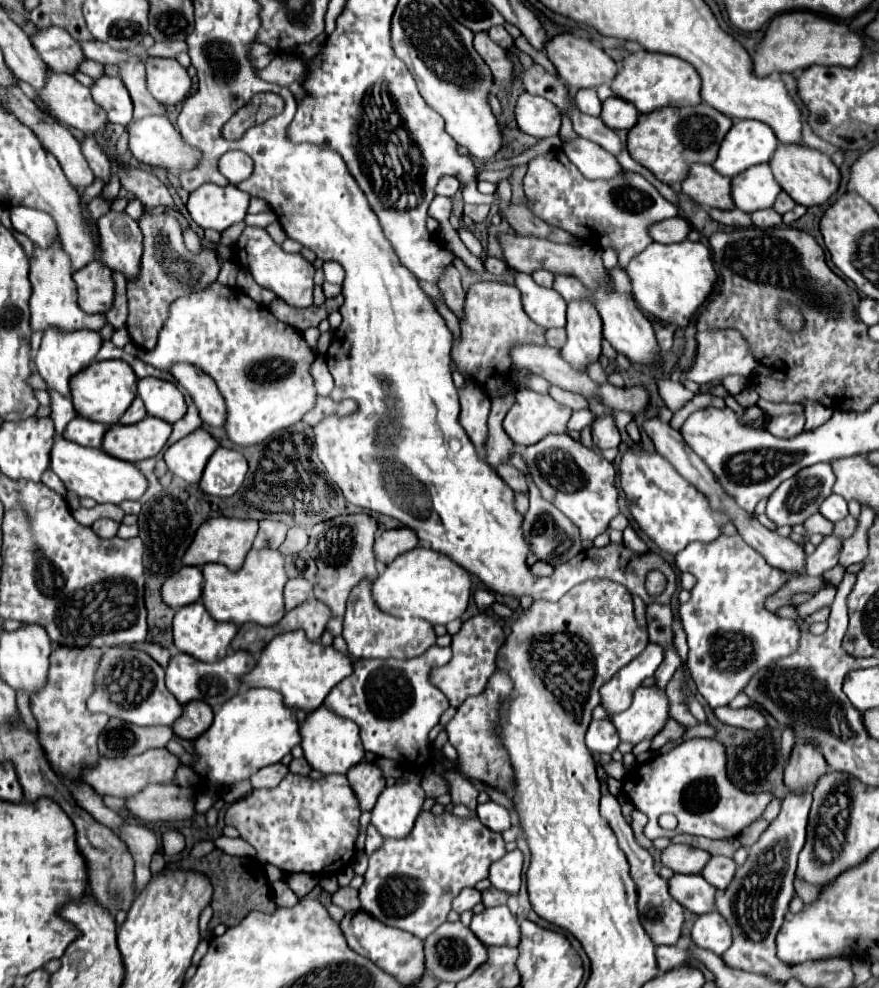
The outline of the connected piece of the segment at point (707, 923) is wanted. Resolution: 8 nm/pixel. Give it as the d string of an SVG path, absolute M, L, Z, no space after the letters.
M717 911L699 915L691 929L691 939L699 949L713 951L717 955L731 947L731 929Z

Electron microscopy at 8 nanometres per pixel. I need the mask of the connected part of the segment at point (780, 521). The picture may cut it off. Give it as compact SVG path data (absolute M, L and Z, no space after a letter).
M817 463L807 469L801 469L795 477L783 481L783 485L779 485L779 489L775 489L775 493L771 493L771 497L767 499L767 517L771 521L775 521L777 527L805 523L807 517L811 517L819 511L825 497L831 495L833 483L835 483L835 475L831 471L831 463Z

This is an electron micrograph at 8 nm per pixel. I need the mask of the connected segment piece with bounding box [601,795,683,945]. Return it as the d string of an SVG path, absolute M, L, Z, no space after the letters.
M603 795L601 797L601 815L603 819L609 823L609 827L613 829L617 841L619 841L619 849L625 853L629 867L631 867L631 877L637 885L637 907L639 907L639 919L643 929L647 931L647 935L653 939L655 945L675 945L679 935L681 935L681 925L683 925L683 907L673 901L673 897L669 895L667 889L667 881L661 879L657 875L657 871L653 869L653 857L647 849L643 849L635 835L631 825L625 821L625 817L621 815L621 805L617 803L617 799L613 795Z

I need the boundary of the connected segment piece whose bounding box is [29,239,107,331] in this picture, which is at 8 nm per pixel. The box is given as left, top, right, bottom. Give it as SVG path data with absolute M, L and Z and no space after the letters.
M55 239L53 245L47 249L41 249L33 245L33 259L31 259L31 271L29 271L29 281L33 285L33 295L31 295L31 327L33 331L37 329L47 329L51 325L63 329L63 331L73 331L73 329L103 329L107 325L105 315L89 315L83 313L77 305L77 289L73 281L73 269L67 253L63 251L63 245L59 239Z

